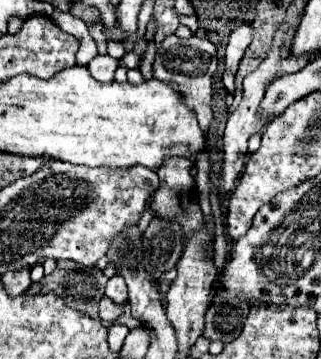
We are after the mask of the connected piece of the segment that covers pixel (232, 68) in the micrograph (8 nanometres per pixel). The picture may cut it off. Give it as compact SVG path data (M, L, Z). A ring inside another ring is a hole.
M241 24L237 30L233 30L229 44L227 44L227 52L225 52L225 72L223 72L223 86L227 88L227 92L235 92L235 72L239 66L239 60L243 58L245 48L251 44L253 40L253 28L251 24Z

